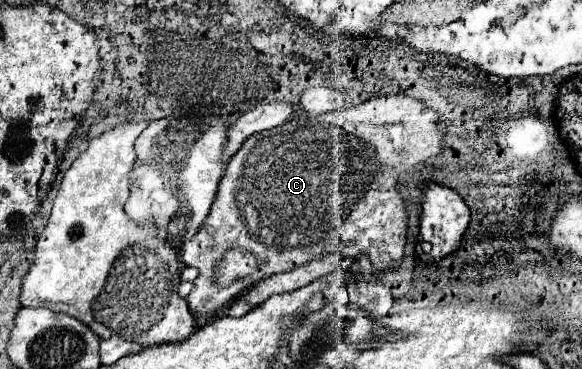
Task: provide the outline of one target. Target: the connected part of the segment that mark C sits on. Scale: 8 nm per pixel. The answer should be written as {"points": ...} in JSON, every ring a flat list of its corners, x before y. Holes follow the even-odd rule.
{"points":[[409,95,373,97,359,107,331,111,319,117,293,117,279,127,251,135,229,159,203,227,181,247,183,263,199,269,199,277,193,281,193,289,187,295,189,311,211,317,217,309,245,291,245,287,251,287,275,273,301,267,327,253,341,253,349,257,367,253,375,269,399,267,407,245,409,219,407,205,397,183,403,179,403,173,441,155,443,149,447,147,443,143,443,131,439,129,439,113],[227,247,247,247,247,251,255,251,255,255,259,255,259,271,239,283,233,283,227,291,215,291,215,287,211,287,211,267,215,267,215,259,219,259]]}

